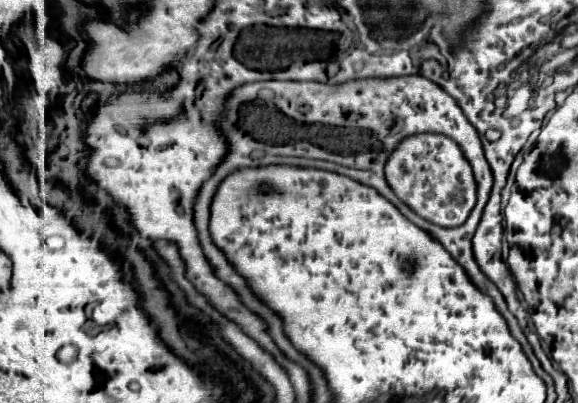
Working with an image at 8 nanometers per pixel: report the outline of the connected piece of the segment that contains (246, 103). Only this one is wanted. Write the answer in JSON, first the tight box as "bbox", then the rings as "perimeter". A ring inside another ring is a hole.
{"bbox":[194,76,532,352],"perimeter":[[[404,76],[404,78],[368,78],[360,82],[346,82],[340,86],[320,84],[320,82],[250,82],[244,86],[238,86],[230,92],[230,96],[224,102],[224,114],[220,118],[220,128],[224,130],[224,138],[228,142],[228,150],[222,158],[222,162],[216,166],[214,174],[200,186],[196,198],[194,198],[194,214],[202,214],[202,222],[208,222],[210,214],[210,202],[212,194],[216,192],[216,186],[236,168],[240,166],[266,166],[266,164],[280,164],[284,156],[302,156],[302,158],[316,158],[316,160],[330,160],[342,166],[360,168],[360,170],[382,170],[382,190],[384,198],[394,202],[398,210],[402,210],[408,220],[416,222],[420,228],[434,234],[434,238],[440,240],[440,244],[454,256],[458,262],[466,268],[468,276],[484,294],[494,298],[494,304],[498,312],[506,318],[512,336],[522,344],[524,352],[532,352],[532,346],[528,344],[524,332],[518,326],[518,320],[512,316],[512,312],[506,306],[504,296],[496,288],[494,282],[490,282],[480,266],[474,260],[472,252],[472,236],[476,232],[476,226],[480,222],[482,210],[488,202],[490,188],[492,188],[492,172],[484,158],[482,142],[478,132],[472,124],[466,122],[466,116],[462,114],[460,106],[454,102],[452,96],[448,96],[438,84],[432,80],[426,80],[422,76]],[[394,122],[402,122],[400,132],[392,132]],[[414,134],[442,134],[452,138],[466,160],[470,162],[474,170],[474,178],[478,184],[478,202],[468,216],[468,220],[462,226],[456,228],[442,228],[436,226],[418,214],[414,214],[388,186],[384,176],[384,164],[394,152],[396,144],[408,136]]]}

